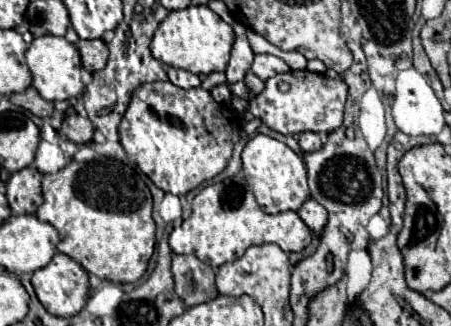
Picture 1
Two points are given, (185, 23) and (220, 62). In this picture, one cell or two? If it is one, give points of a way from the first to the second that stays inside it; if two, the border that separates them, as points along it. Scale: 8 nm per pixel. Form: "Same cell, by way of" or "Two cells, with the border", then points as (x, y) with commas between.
Same cell, by way of (189, 46)

